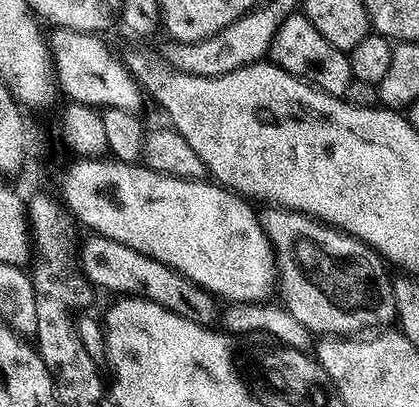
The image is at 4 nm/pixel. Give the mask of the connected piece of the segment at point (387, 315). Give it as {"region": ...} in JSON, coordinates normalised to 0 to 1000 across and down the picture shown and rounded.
{"region":[[[635,506],[621,521],[623,558],[637,572],[642,595],[652,600],[652,624],[661,629],[661,671],[666,678],[666,725],[675,737],[675,752],[690,764],[695,779],[704,779],[716,799],[723,799],[757,828],[842,828],[854,818],[871,818],[878,803],[900,803],[890,808],[909,808],[921,799],[936,796],[947,779],[947,752],[943,749],[943,720],[938,717],[938,686],[933,676],[919,668],[924,658],[921,639],[912,636],[900,619],[890,617],[874,597],[859,597],[842,577],[828,577],[821,568],[807,568],[804,560],[785,555],[780,548],[766,545],[761,538],[742,538],[733,528],[721,528],[716,518],[687,518],[683,509]]]}

